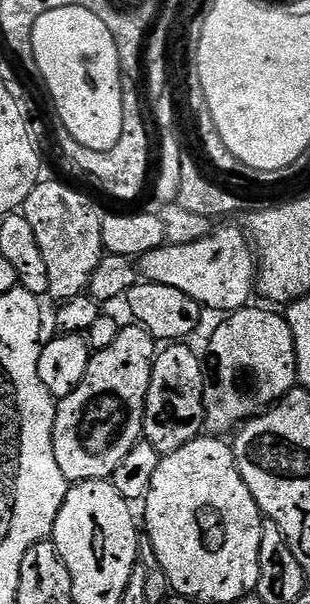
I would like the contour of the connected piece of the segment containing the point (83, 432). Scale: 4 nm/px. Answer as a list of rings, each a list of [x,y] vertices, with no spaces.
[[[122,326],[119,337],[115,337],[112,345],[107,345],[107,349],[102,351],[92,352],[87,373],[83,373],[83,381],[79,381],[79,385],[66,399],[57,403],[53,452],[55,461],[59,461],[59,469],[63,469],[63,477],[68,479],[70,484],[96,479],[112,480],[115,469],[119,469],[119,461],[123,461],[123,457],[127,457],[127,453],[131,453],[131,449],[135,449],[135,445],[142,442],[145,434],[145,398],[151,385],[151,369],[158,350],[158,344],[144,327]]]

